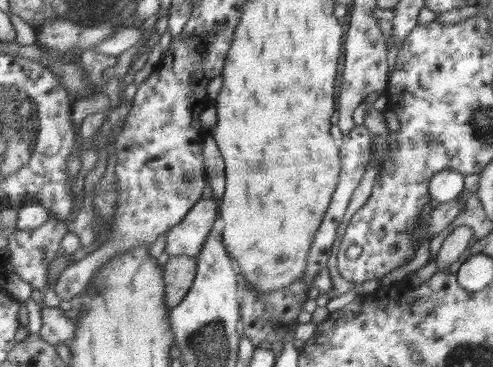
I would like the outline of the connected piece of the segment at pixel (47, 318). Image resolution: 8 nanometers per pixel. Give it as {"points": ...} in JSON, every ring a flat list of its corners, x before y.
{"points":[[45,307,41,314,43,327,38,332,39,337,50,345,65,345,69,348,78,329,78,321,67,317,67,313,60,308]]}

